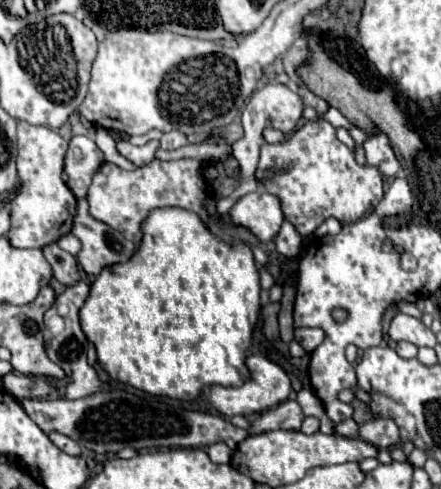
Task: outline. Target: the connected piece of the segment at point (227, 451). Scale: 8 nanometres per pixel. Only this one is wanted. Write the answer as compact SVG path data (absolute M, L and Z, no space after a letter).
M214 443L206 451L214 463L230 463L232 461L232 449L226 443Z

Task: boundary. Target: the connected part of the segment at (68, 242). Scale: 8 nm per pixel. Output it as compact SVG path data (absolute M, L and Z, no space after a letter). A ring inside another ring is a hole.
M72 233L60 237L60 239L58 239L58 245L60 245L64 251L68 251L70 255L78 255L78 251L80 251L80 241L78 241L78 237L74 237Z

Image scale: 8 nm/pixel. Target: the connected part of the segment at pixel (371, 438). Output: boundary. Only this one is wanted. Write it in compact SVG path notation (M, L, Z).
M378 417L370 423L360 425L360 437L378 449L394 449L400 445L400 429L390 417Z

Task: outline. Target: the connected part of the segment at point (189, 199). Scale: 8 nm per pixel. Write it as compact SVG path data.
M154 159L150 165L134 171L120 169L114 163L104 163L94 175L92 185L88 189L90 215L120 231L126 239L132 239L132 243L136 245L140 245L142 241L142 223L152 209L182 207L194 211L204 221L204 225L210 227L210 215L204 207L204 201L208 197L208 185L204 181L202 167L202 161L198 159L178 159L168 163Z

